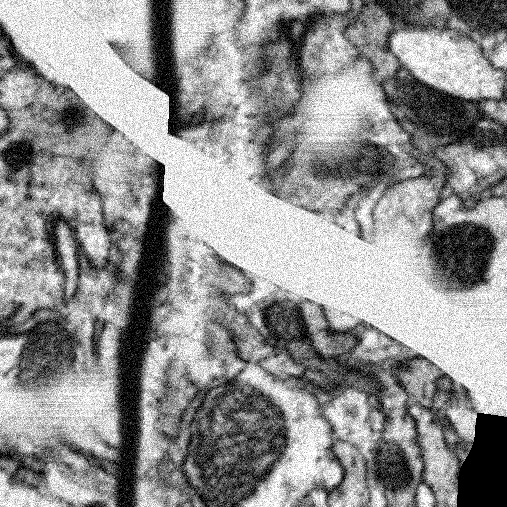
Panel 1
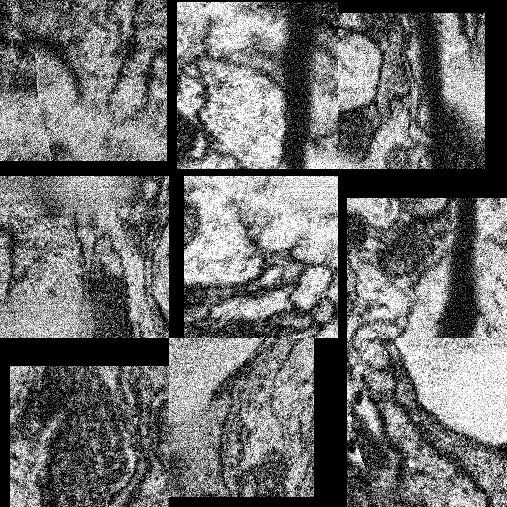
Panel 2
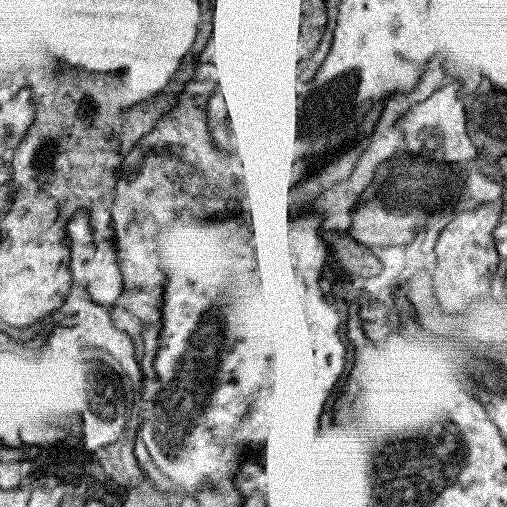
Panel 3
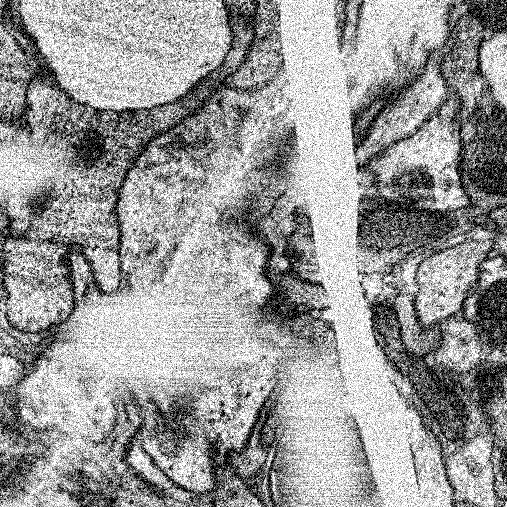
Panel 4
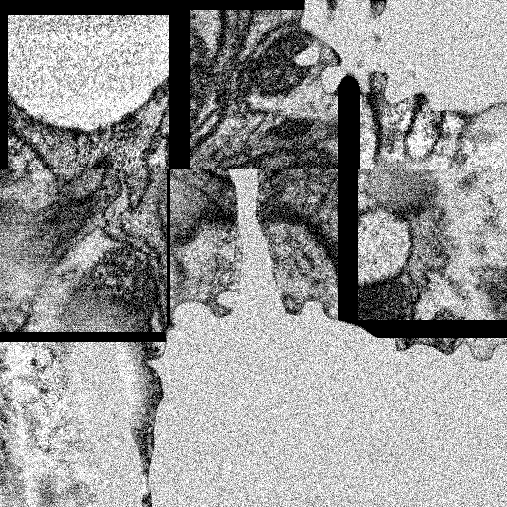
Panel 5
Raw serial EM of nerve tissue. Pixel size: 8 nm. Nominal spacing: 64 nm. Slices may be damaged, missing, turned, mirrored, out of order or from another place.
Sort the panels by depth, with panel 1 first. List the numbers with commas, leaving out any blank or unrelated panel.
1, 4, 3, 5, 2

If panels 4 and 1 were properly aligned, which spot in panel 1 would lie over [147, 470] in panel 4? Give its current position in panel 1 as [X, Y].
[77, 441]

